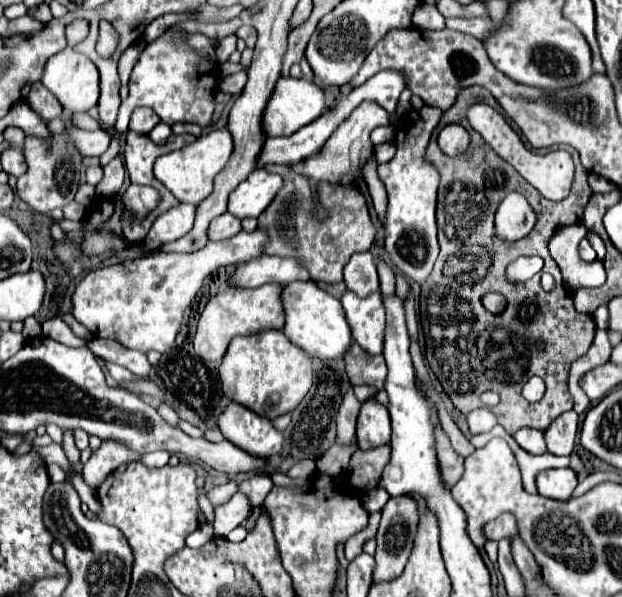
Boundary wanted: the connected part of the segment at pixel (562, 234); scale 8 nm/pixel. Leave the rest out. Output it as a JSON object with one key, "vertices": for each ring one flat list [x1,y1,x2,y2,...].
{"vertices":[[569,225,561,227,549,241,549,253,559,265,563,281,571,291,581,287,601,287,605,283,603,263,599,259,595,259,593,263,583,263,583,259,579,257,579,241,585,235,587,231,571,231]]}

